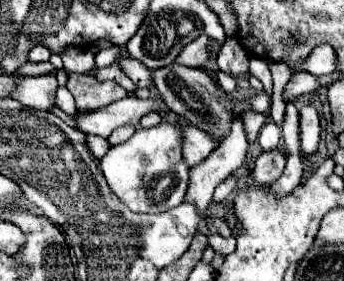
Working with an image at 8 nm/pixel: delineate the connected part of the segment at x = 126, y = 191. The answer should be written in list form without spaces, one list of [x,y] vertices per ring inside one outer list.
[[[161,121],[157,127],[137,129],[131,139],[109,149],[101,171],[119,201],[135,213],[163,213],[181,205],[189,183],[189,167],[181,157],[181,125]]]

